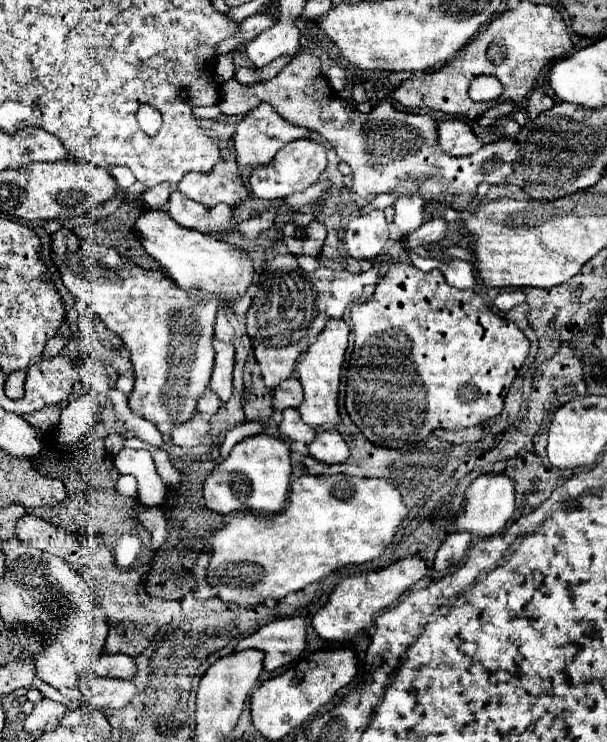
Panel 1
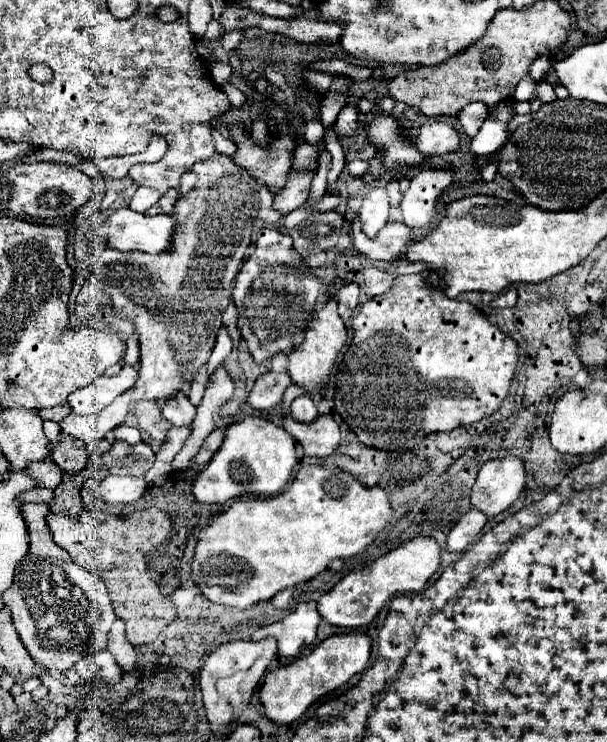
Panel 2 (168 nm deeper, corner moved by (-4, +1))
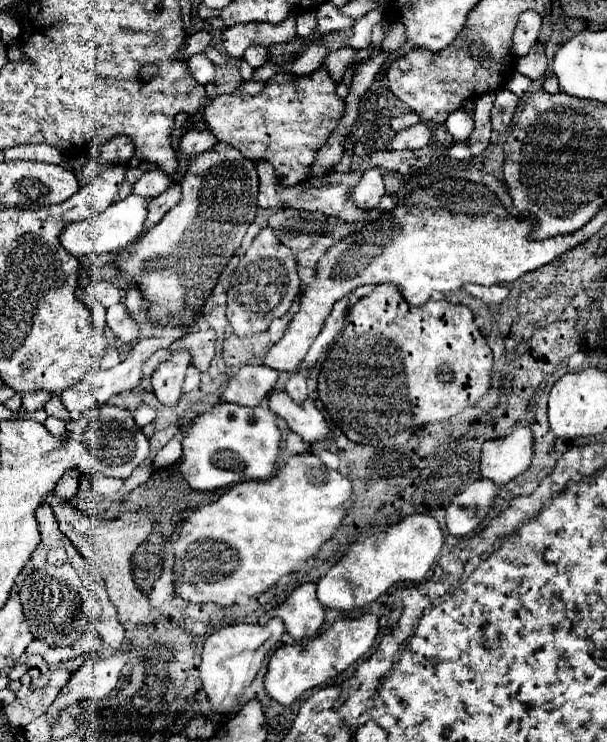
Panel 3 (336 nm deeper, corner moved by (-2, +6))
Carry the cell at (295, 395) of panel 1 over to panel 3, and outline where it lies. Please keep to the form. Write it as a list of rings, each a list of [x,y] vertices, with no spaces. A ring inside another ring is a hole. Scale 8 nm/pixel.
[[[243,366],[229,380],[229,386],[223,392],[223,400],[239,404],[239,406],[255,408],[275,388],[277,378],[279,378],[279,374],[273,368]]]

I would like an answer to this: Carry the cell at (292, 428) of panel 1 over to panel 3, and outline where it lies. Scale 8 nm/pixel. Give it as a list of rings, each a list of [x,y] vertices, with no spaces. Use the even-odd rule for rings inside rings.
[[[293,372],[287,382],[285,382],[285,390],[287,394],[295,400],[295,402],[303,402],[307,400],[307,386],[305,386],[305,376],[301,372]]]

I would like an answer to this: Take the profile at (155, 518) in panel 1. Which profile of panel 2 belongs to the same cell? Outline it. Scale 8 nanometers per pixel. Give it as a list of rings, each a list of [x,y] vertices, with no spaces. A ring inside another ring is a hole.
[[[149,507],[149,509],[143,509],[143,511],[135,511],[127,517],[115,517],[115,515],[107,515],[107,513],[91,513],[91,511],[83,511],[81,515],[77,517],[69,517],[69,515],[55,515],[55,513],[49,513],[47,515],[47,527],[53,535],[53,543],[59,545],[61,549],[65,549],[71,559],[81,565],[85,571],[101,577],[105,581],[105,591],[92,591],[90,593],[107,593],[109,595],[109,601],[111,601],[111,607],[113,607],[113,613],[115,613],[115,621],[109,629],[111,631],[117,631],[117,625],[125,631],[125,639],[135,647],[135,653],[137,653],[137,647],[143,645],[143,643],[153,643],[157,639],[157,635],[177,617],[177,609],[175,605],[171,603],[169,597],[165,597],[159,589],[159,585],[151,579],[149,575],[149,569],[147,569],[147,553],[165,543],[173,531],[173,525],[171,525],[171,519],[167,517],[167,513],[155,509],[155,507]]]

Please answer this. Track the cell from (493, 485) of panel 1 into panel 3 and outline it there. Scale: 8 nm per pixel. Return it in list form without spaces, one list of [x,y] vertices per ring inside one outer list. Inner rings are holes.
[[[515,428],[509,436],[487,440],[481,454],[481,476],[505,486],[511,478],[525,472],[533,456],[533,432]]]

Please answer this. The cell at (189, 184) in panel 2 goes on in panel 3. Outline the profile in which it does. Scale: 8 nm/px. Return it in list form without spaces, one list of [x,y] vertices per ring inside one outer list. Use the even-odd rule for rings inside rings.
[[[191,128],[191,130],[185,130],[185,134],[181,136],[179,150],[181,150],[181,154],[193,158],[193,156],[197,156],[199,152],[205,152],[205,150],[213,148],[215,144],[217,144],[217,138],[215,138],[209,130]]]

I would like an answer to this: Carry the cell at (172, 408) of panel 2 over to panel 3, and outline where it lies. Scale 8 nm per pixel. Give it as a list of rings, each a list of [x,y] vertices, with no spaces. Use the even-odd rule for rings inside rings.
[[[179,348],[173,356],[169,356],[165,362],[161,362],[157,366],[157,370],[151,374],[153,392],[161,404],[165,404],[165,406],[177,404],[177,400],[183,392],[181,386],[183,386],[185,370],[189,364],[191,364],[189,350]]]

